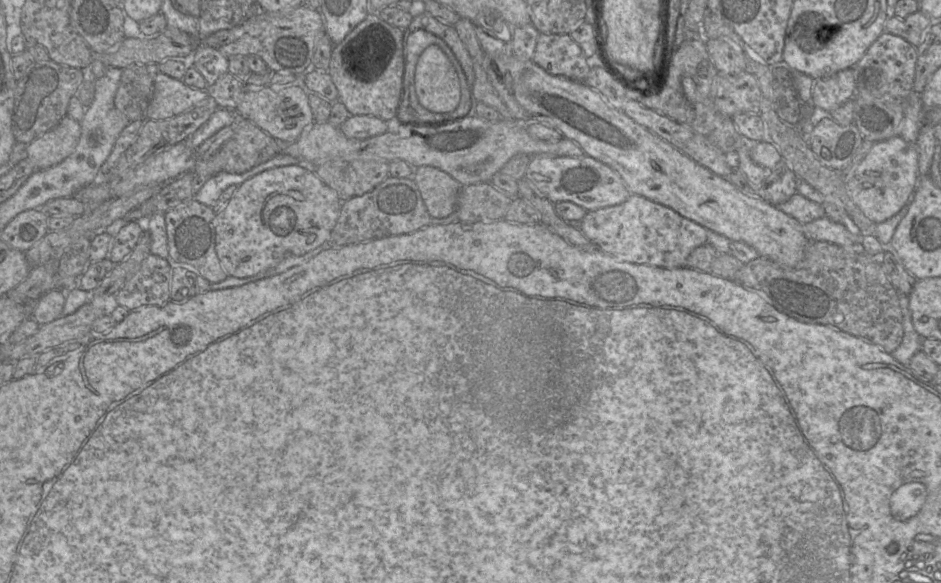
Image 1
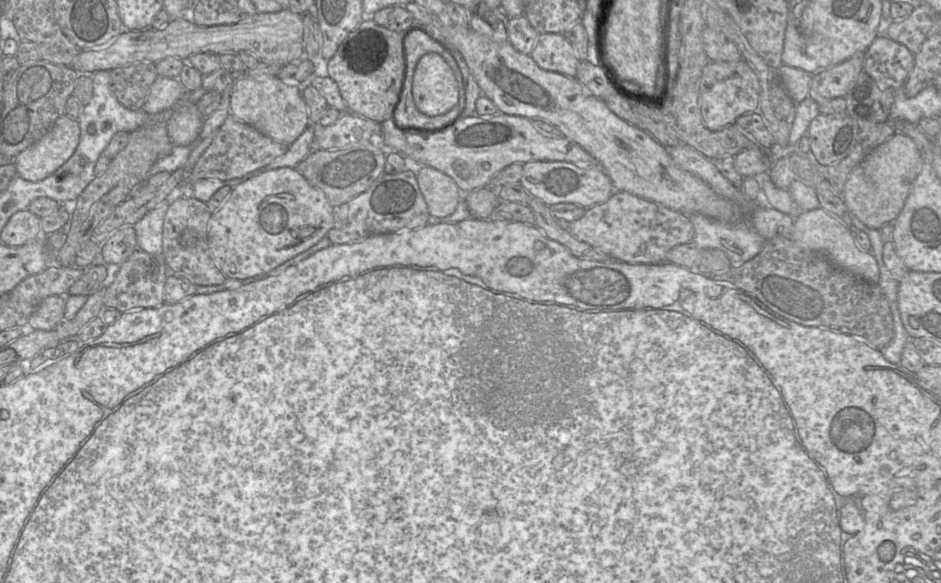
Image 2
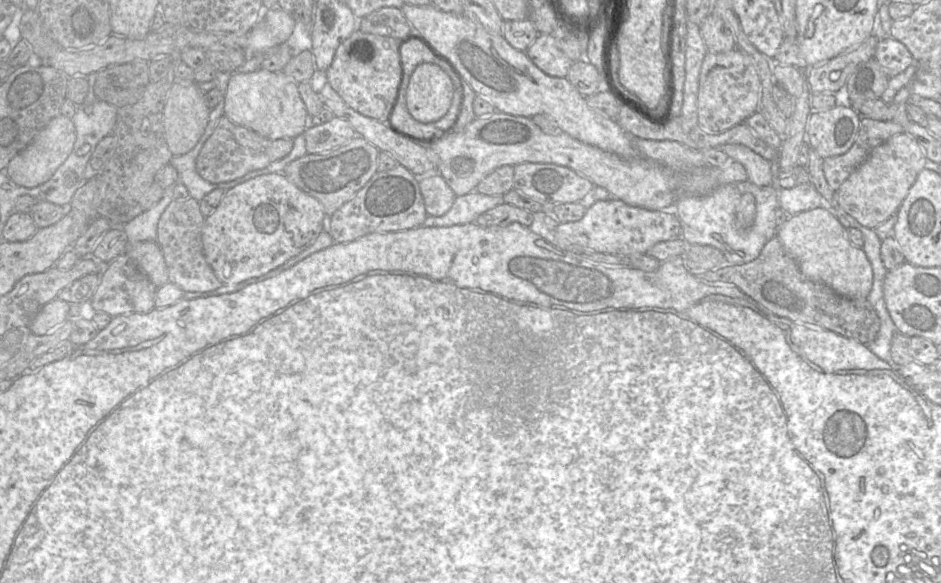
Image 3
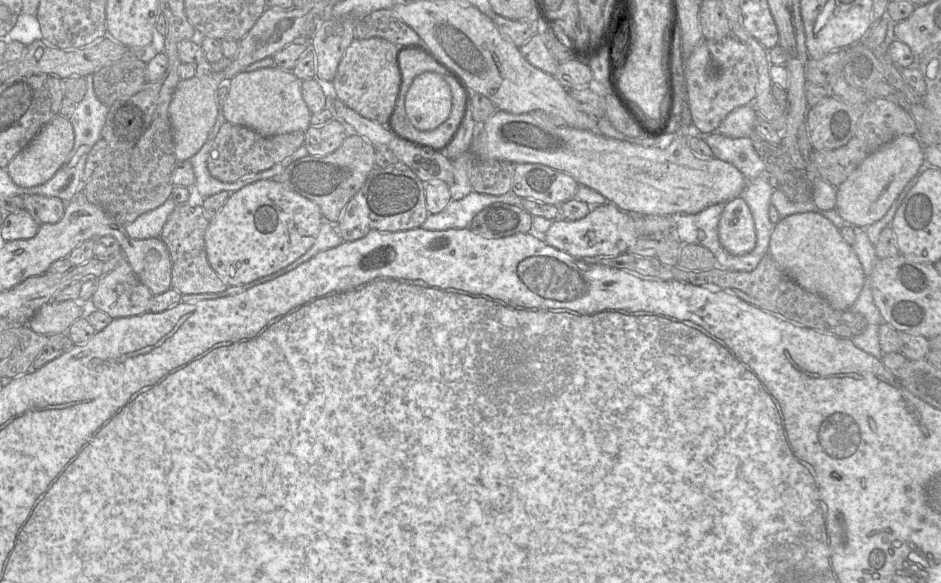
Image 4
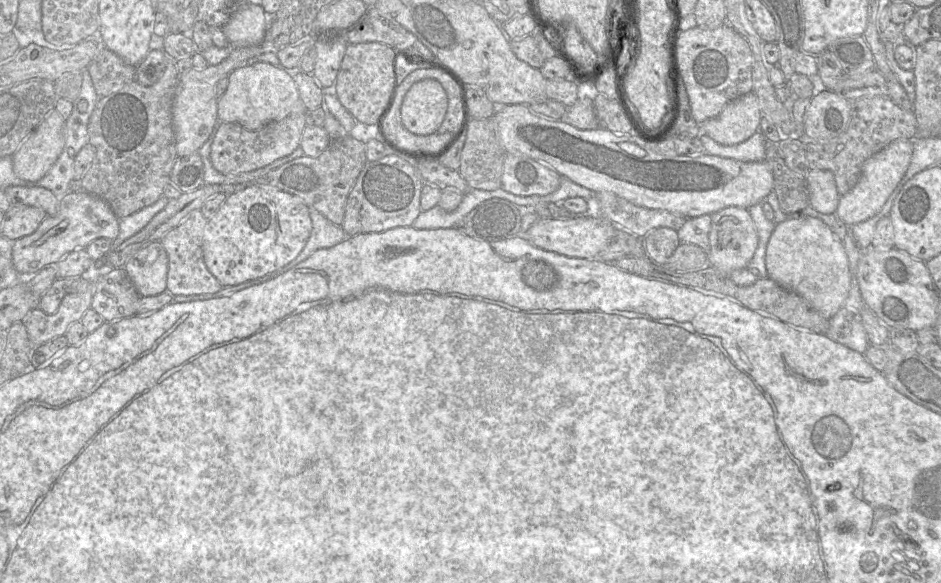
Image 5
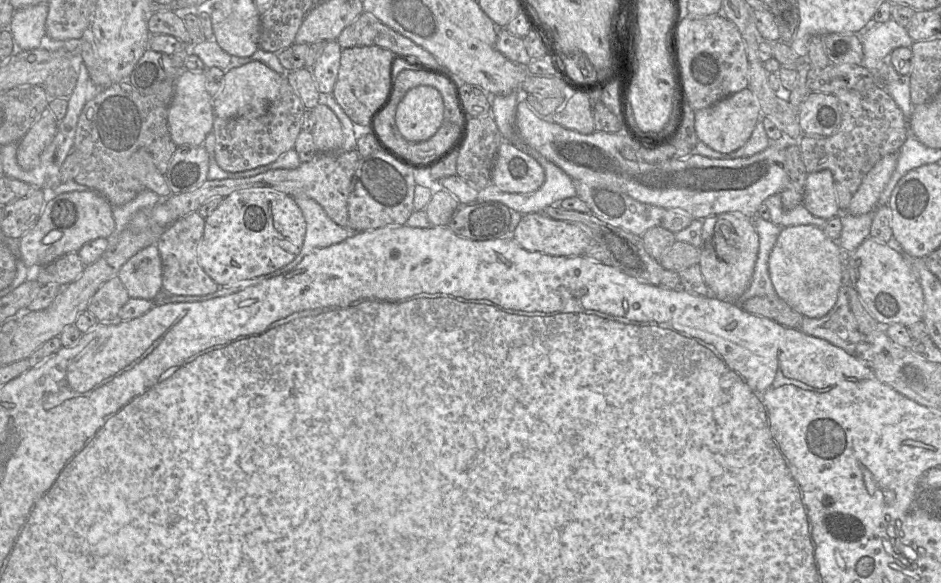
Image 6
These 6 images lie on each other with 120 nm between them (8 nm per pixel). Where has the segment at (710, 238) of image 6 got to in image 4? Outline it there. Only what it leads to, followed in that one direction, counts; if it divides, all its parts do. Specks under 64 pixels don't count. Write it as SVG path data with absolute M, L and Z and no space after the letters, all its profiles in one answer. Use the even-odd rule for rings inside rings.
M736 196L725 203L718 223L721 246L733 255L751 252L756 245L754 220L746 201Z

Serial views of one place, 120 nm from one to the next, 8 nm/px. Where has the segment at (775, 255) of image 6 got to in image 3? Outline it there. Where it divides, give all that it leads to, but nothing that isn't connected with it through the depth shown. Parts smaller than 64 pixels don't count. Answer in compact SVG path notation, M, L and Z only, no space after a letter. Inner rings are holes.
M827 205L790 215L777 228L776 236L808 279L824 284L837 294L848 298L868 297L873 286L871 263L864 250L850 242L847 229Z

